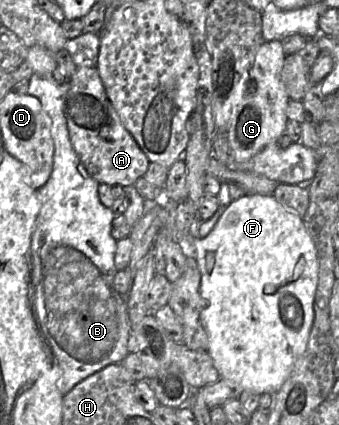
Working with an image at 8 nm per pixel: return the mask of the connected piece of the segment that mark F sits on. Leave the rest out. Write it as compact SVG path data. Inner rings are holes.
M245 194L234 199L227 206L220 206L223 212L210 233L193 241L192 253L201 274L200 281L200 321L208 336L208 349L221 379L232 384L236 391L257 394L275 394L289 376L292 367L306 349L314 319L314 299L318 285L318 258L313 239L308 233L302 217L279 203L273 195Z

